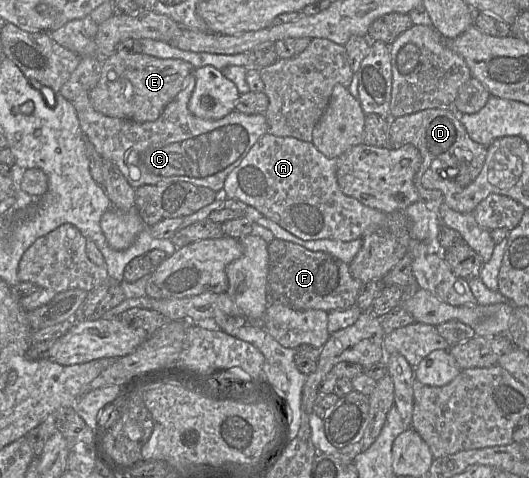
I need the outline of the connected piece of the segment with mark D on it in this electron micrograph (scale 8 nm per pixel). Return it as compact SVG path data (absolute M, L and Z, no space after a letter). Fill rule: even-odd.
M438 108L391 117L388 121L388 144L392 149L412 144L419 150L422 163L414 177L414 184L420 199L426 205L426 202L442 202L443 200L443 193L440 190L428 189L423 186L422 177L427 170L435 169L443 178L452 179L460 187L467 187L481 172L487 156L487 147L476 143L469 137L454 111ZM451 168L454 168L454 173L450 170Z

